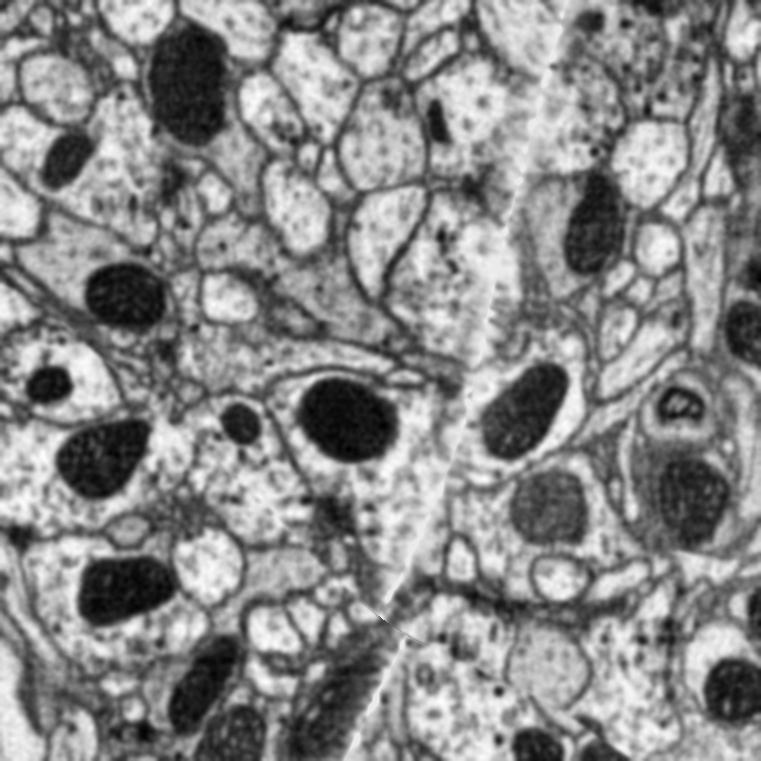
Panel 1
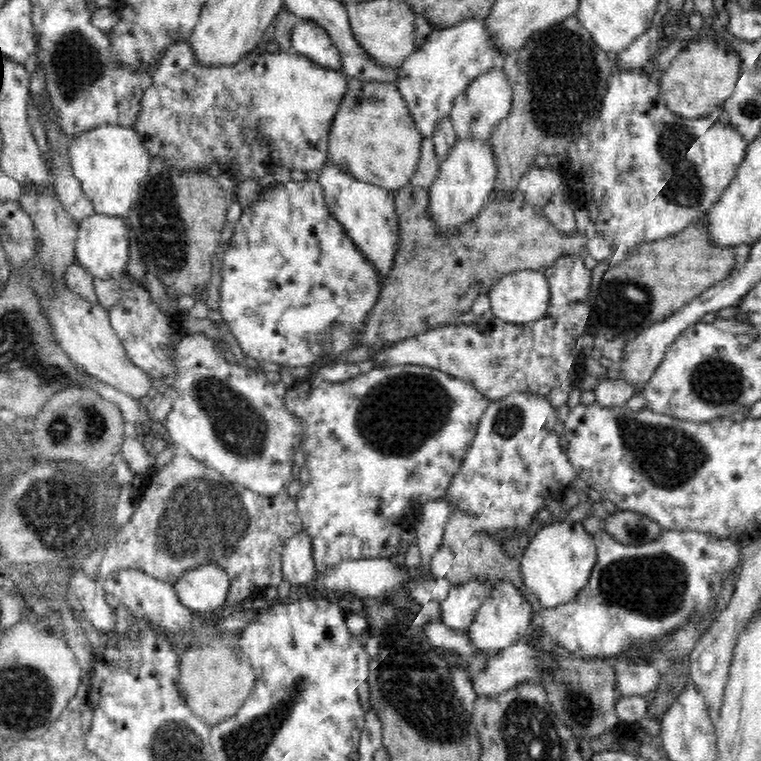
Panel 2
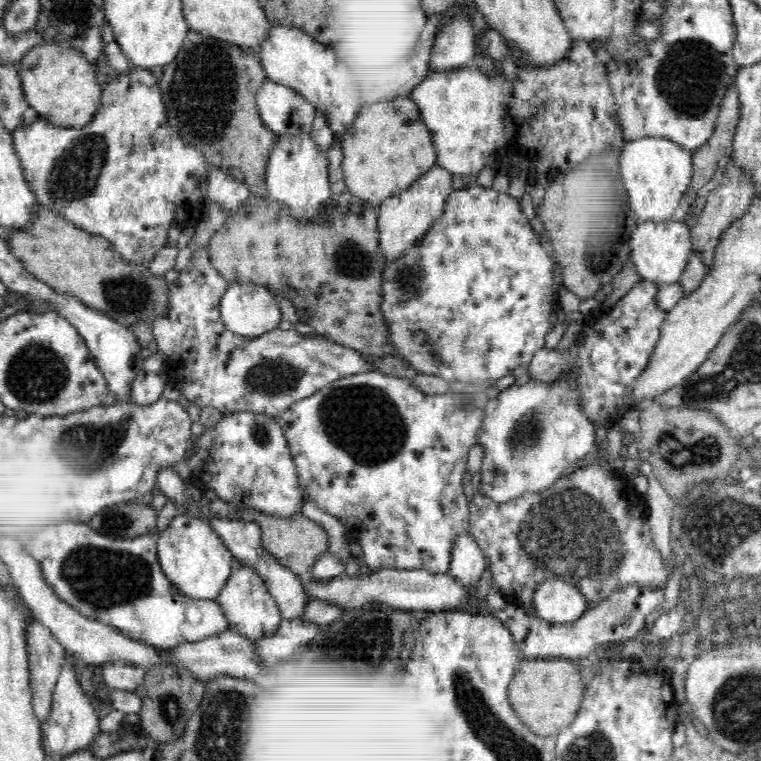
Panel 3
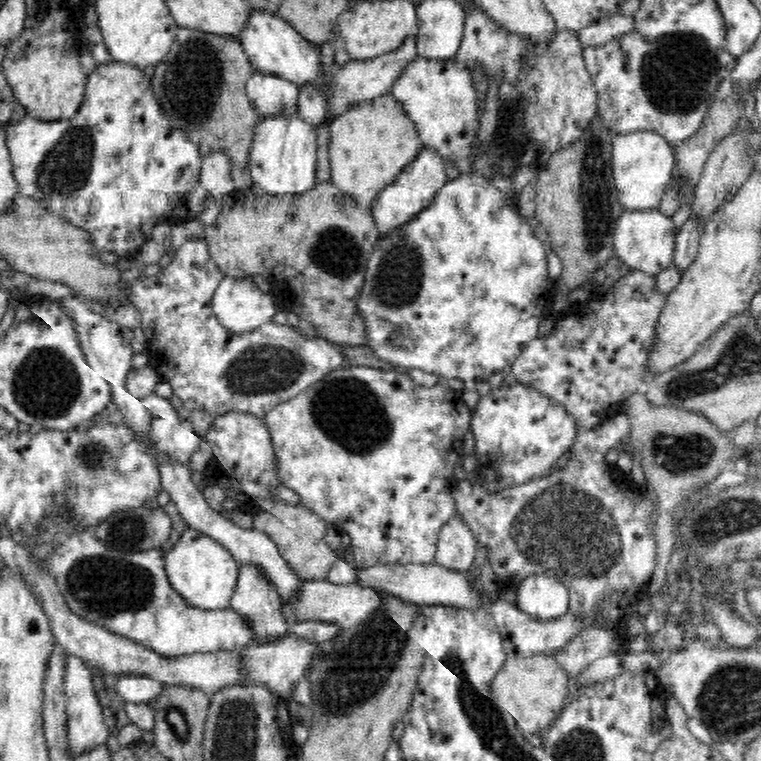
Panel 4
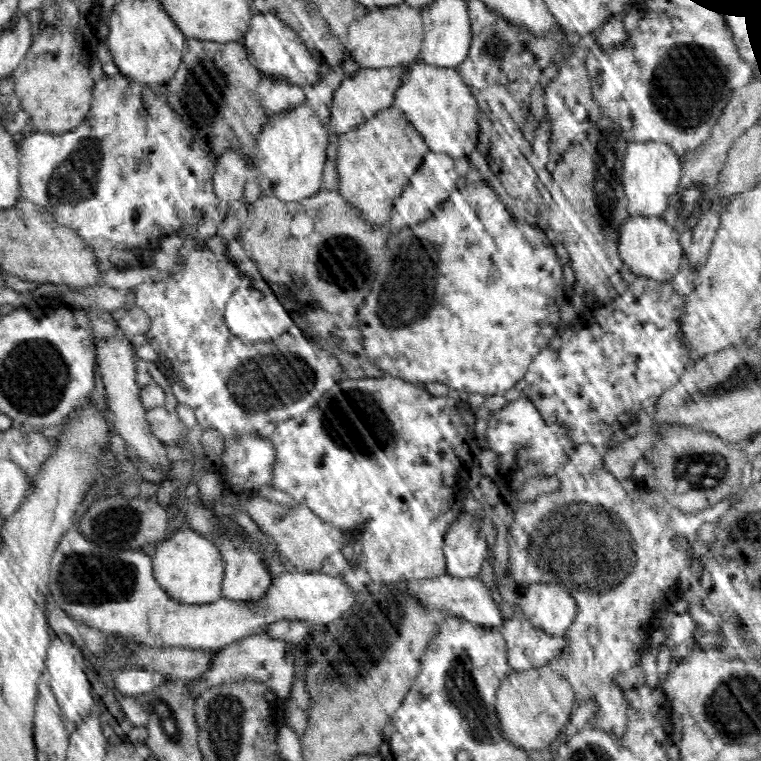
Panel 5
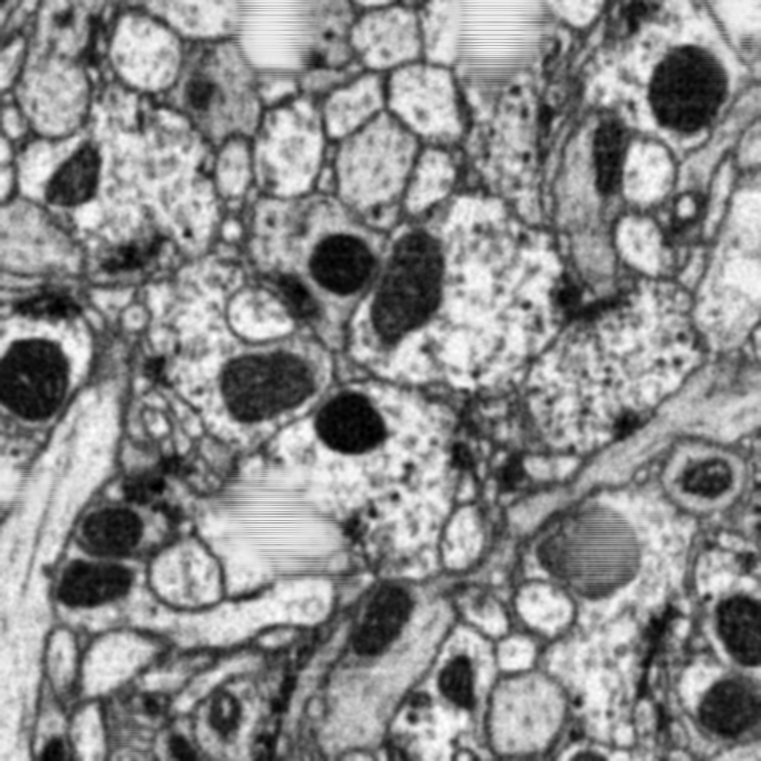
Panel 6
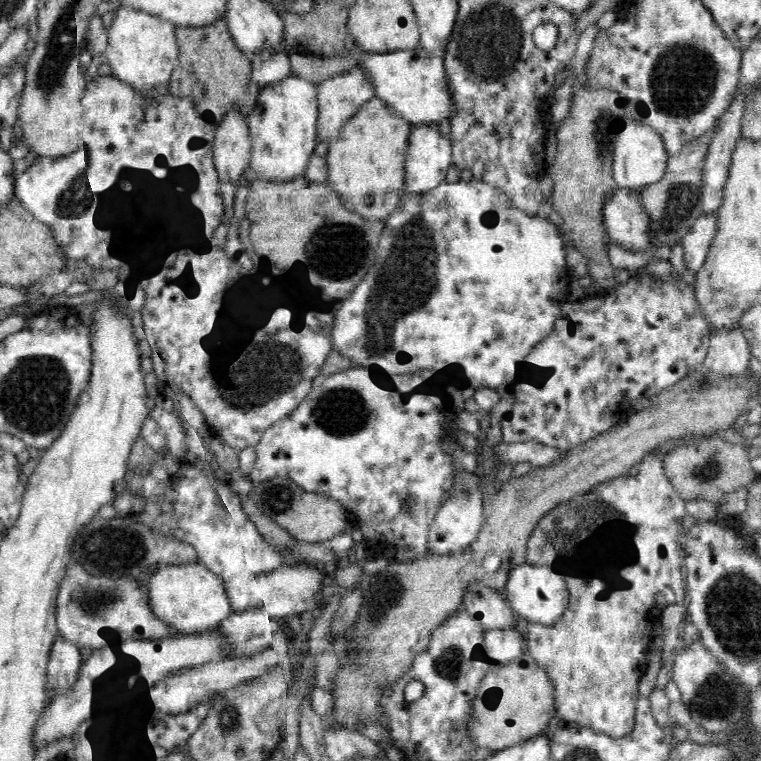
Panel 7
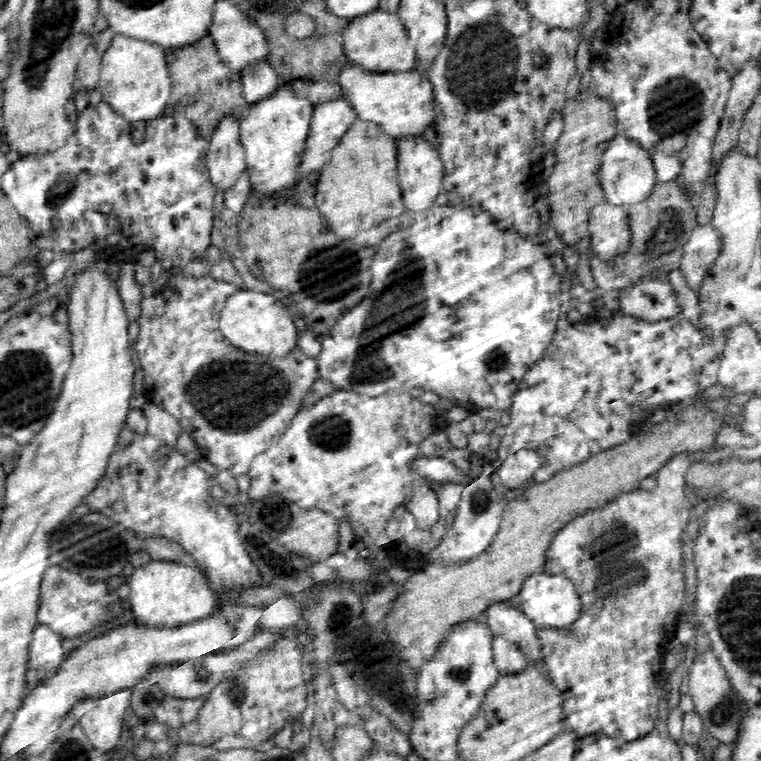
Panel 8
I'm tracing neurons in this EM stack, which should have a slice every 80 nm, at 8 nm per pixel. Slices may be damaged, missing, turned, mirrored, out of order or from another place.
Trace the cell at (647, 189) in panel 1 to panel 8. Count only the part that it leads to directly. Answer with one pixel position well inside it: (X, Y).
(627, 174)

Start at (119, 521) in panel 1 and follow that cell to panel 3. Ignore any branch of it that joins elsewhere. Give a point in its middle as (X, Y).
(124, 521)

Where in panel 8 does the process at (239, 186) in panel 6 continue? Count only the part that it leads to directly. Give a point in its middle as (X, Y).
(227, 163)

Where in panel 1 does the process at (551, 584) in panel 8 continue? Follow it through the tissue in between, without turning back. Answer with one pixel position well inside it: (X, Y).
(558, 580)

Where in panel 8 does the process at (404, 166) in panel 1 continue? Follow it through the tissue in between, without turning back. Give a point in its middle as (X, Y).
(359, 191)

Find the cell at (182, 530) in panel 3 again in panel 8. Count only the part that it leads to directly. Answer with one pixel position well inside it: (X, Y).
(166, 594)

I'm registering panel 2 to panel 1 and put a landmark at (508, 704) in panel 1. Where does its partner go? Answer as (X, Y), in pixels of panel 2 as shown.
(273, 691)

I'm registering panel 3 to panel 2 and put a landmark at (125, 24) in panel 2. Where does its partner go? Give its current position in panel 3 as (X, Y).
(641, 33)

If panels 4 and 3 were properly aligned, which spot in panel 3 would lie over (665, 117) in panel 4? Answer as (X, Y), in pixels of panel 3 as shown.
(675, 126)

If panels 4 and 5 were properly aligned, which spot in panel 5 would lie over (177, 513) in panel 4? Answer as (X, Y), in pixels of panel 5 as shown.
(167, 504)

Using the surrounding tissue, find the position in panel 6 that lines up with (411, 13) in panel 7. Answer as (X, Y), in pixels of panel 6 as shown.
(415, 27)

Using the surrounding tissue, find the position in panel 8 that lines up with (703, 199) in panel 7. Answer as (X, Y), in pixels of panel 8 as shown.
(696, 219)

